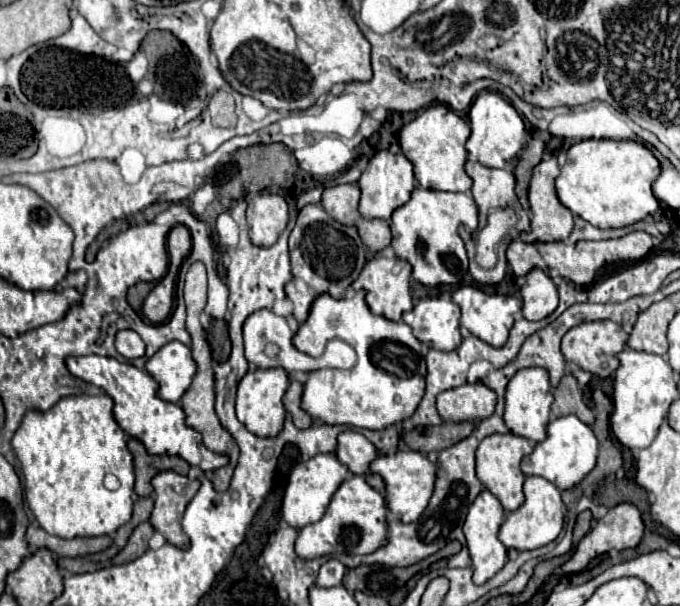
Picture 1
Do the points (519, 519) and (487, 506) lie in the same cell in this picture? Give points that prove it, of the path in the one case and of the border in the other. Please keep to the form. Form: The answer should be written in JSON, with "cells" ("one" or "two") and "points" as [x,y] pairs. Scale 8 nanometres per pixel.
{"cells":"two","points":[[505,513],[505,520],[500,528],[498,538],[509,549]]}

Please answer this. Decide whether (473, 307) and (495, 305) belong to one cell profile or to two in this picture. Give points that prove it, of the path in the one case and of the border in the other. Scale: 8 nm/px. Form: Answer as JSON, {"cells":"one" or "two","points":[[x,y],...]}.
{"cells":"one","points":[[471,311],[478,319]]}

